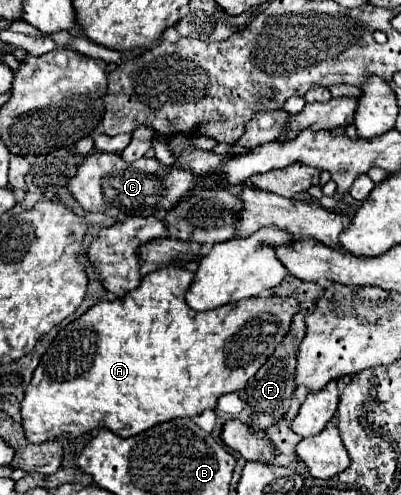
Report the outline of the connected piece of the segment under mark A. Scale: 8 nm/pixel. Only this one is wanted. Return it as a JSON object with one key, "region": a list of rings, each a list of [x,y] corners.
{"region":[[[171,264],[171,266],[157,268],[155,272],[145,274],[141,278],[141,284],[135,290],[127,292],[123,298],[103,300],[103,302],[91,306],[81,318],[69,322],[63,330],[59,330],[59,334],[55,336],[55,340],[51,342],[47,352],[41,356],[41,362],[33,374],[31,384],[25,390],[25,398],[21,402],[21,418],[23,418],[23,428],[25,428],[27,440],[39,444],[39,442],[51,440],[61,434],[79,436],[79,434],[85,434],[95,428],[109,428],[111,432],[119,434],[121,438],[129,438],[129,436],[135,436],[159,422],[167,422],[173,418],[193,418],[207,408],[215,408],[219,396],[243,390],[247,386],[247,380],[263,366],[263,362],[267,362],[267,358],[275,352],[279,342],[283,342],[283,338],[287,336],[287,330],[291,328],[291,320],[299,312],[299,302],[295,302],[295,298],[287,298],[287,296],[267,296],[267,298],[241,300],[237,304],[225,304],[221,308],[207,310],[207,312],[195,312],[185,302],[185,292],[189,290],[193,278],[195,278],[195,272],[191,272],[185,266]]]}

